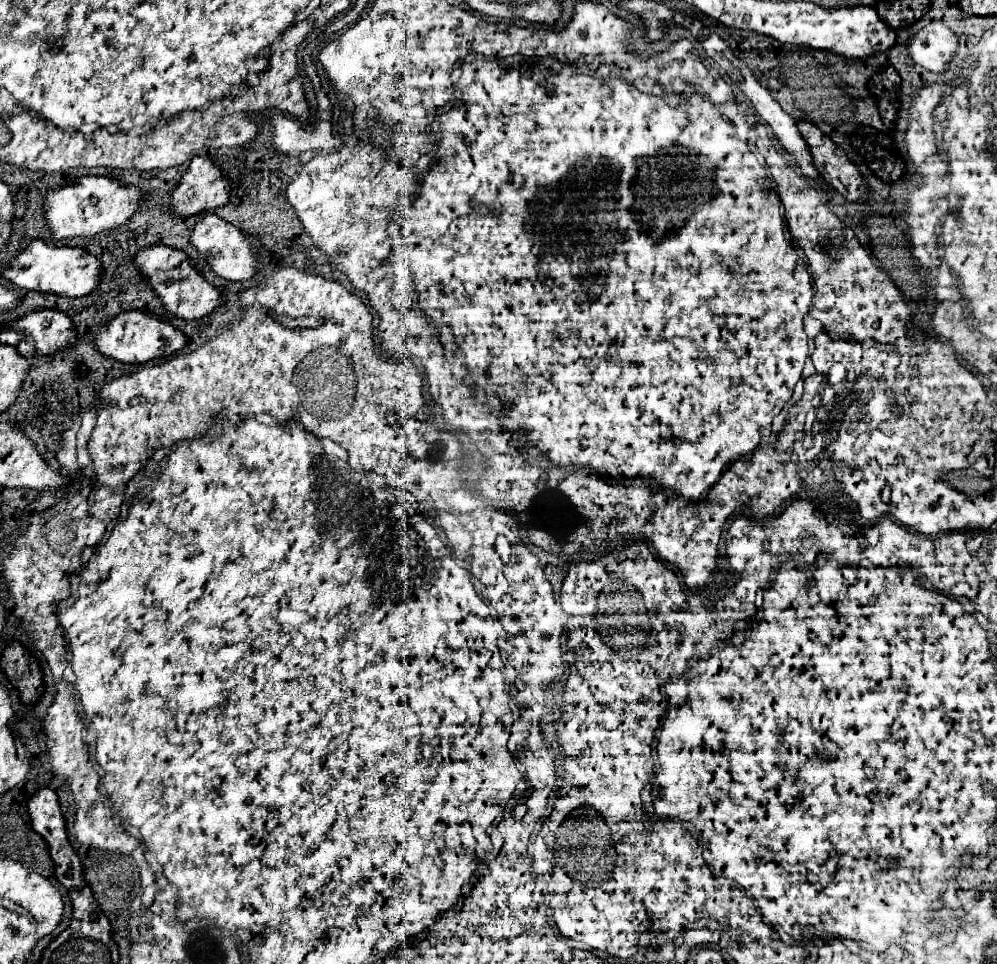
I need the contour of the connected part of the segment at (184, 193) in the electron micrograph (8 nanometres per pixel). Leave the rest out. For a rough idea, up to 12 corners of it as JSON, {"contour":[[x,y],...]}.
{"contour":[[194,156],[168,210],[188,218],[228,202],[230,182]]}

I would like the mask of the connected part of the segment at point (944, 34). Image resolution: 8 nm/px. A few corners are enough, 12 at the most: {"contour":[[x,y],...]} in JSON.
{"contour":[[940,22],[906,42],[912,62],[946,70],[958,38]]}

